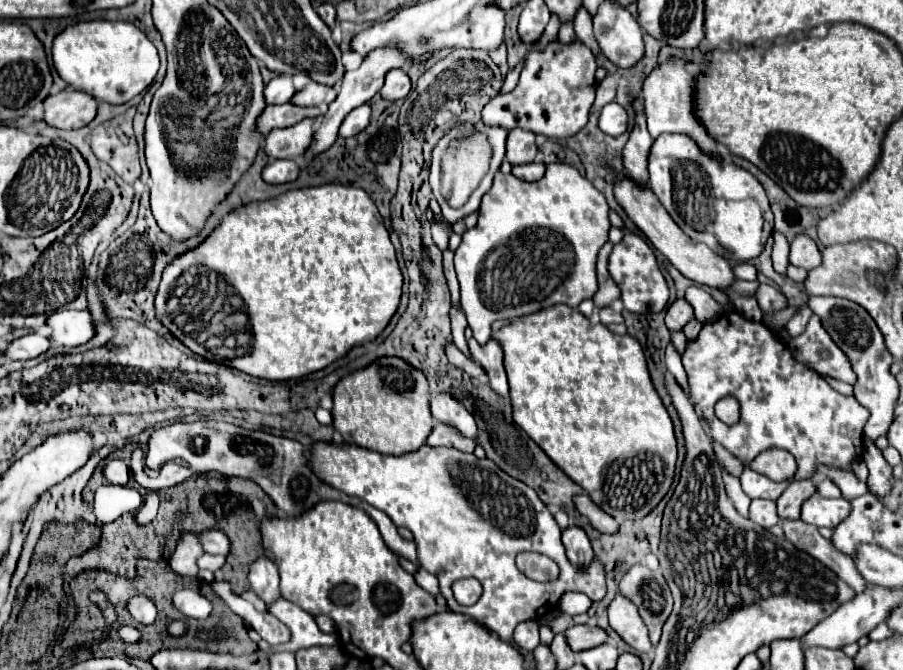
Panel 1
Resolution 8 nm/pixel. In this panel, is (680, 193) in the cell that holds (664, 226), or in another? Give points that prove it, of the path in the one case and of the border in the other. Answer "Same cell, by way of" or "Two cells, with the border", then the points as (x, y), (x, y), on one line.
Two cells, with the border (649, 188), (660, 200), (660, 203), (668, 212), (668, 215), (672, 217), (674, 223), (686, 235), (689, 235), (692, 241), (706, 244), (713, 251)

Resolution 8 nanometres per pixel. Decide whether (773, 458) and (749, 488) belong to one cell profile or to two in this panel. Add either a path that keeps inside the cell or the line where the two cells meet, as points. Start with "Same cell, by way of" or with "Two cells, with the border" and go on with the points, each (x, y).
Two cells, with the border (747, 467), (777, 482), (791, 480)

